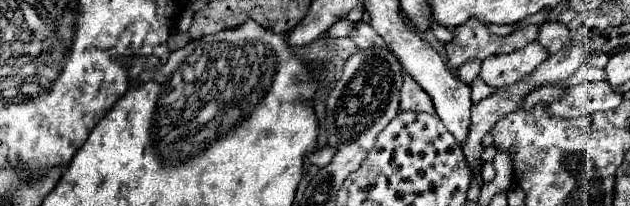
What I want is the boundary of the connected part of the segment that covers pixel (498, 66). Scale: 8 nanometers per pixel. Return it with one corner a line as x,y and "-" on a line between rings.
532,41
514,53
486,57
482,61
480,77
490,87
504,87
504,85
516,83
524,75
532,73
546,59
548,59
546,49
538,41

